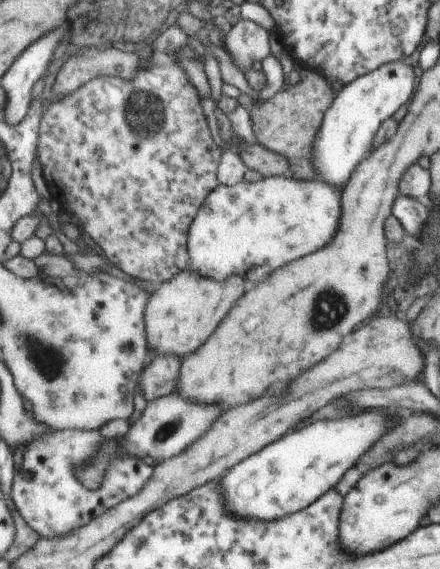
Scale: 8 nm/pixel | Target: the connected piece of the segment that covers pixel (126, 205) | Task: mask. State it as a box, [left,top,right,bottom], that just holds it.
[37,25,223,285]

